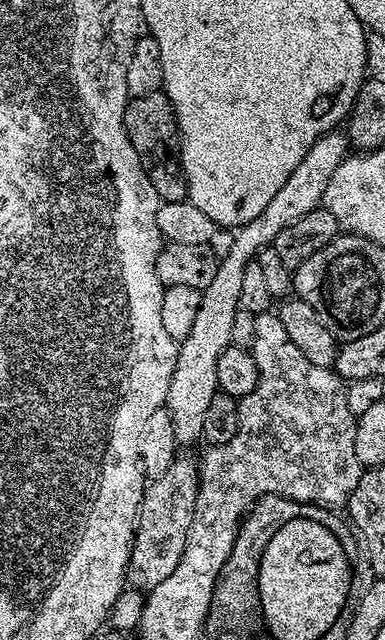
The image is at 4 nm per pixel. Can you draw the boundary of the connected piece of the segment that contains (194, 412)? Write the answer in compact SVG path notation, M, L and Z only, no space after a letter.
M334 129L319 136L315 145L307 149L307 157L299 161L295 173L287 177L283 189L279 189L279 193L271 197L267 209L263 209L259 217L247 221L232 232L233 240L230 241L225 255L223 251L220 256L211 285L207 285L201 292L199 313L195 316L191 333L187 333L187 337L177 349L175 369L171 373L171 385L164 406L169 408L178 444L198 442L201 439L203 416L207 413L211 397L215 397L219 389L217 385L219 353L223 353L223 349L231 346L231 328L235 325L235 313L241 305L239 292L243 289L243 273L247 265L256 260L264 247L272 247L275 237L279 237L279 233L283 233L287 225L293 225L295 221L299 221L299 217L307 217L307 213L316 211L322 206L327 181L335 177L335 169L339 169L339 165L350 151L349 136L344 130Z

